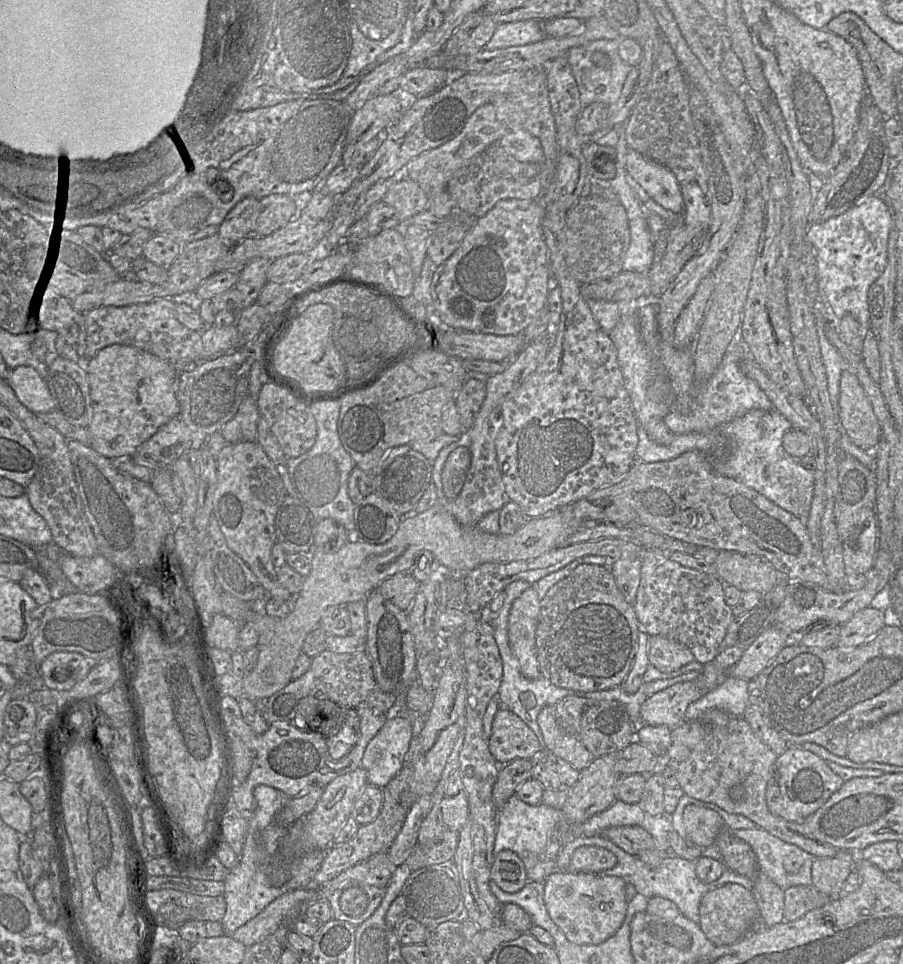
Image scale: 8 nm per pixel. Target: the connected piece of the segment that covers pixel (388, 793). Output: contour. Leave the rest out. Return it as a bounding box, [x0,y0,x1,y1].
[303,716,426,888]

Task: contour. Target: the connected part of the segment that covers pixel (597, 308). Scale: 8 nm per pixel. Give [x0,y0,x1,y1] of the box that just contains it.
[587,297,657,333]

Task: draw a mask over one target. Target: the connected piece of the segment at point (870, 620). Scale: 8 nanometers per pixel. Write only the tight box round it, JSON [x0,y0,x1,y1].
[836,607,885,646]

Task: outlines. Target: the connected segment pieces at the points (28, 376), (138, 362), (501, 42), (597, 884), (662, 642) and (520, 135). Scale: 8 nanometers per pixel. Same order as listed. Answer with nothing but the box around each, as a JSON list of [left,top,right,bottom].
[[5,366,57,414],[84,344,180,459],[484,20,547,50],[544,870,626,945],[649,636,695,673],[497,128,544,163]]

